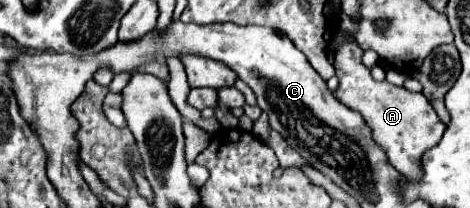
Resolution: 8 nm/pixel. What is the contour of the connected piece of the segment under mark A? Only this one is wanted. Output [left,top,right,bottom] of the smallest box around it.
[336,43,446,179]

